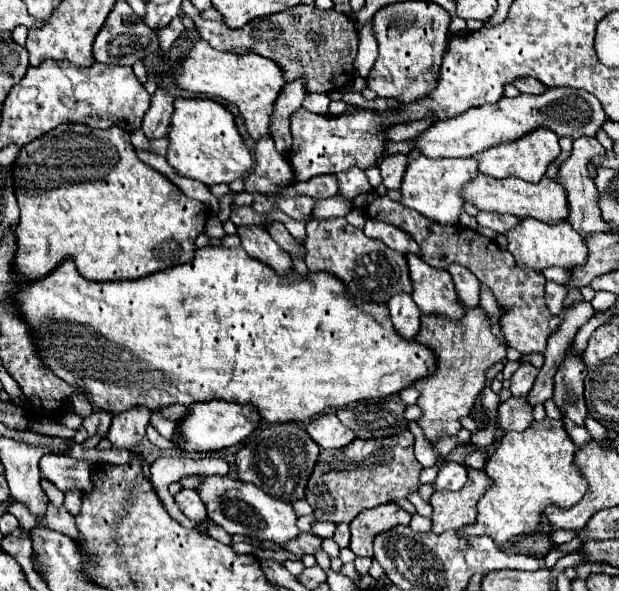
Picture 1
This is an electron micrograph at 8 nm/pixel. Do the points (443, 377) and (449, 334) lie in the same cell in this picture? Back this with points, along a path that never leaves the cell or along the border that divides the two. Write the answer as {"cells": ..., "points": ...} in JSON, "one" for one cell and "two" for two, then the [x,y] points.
{"cells":"one","points":[[449,356]]}

